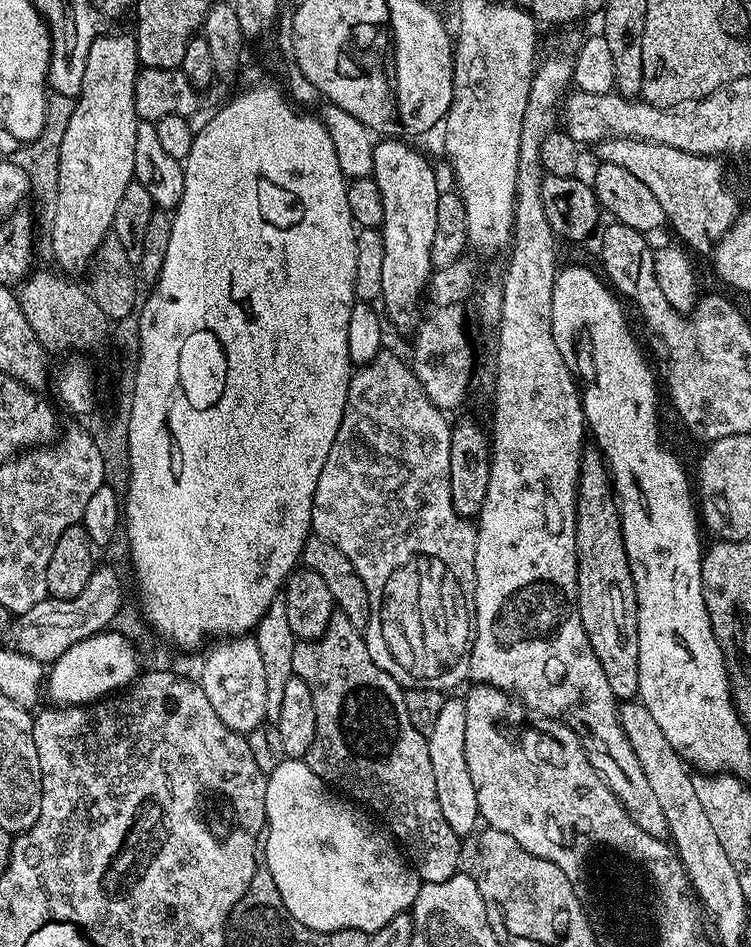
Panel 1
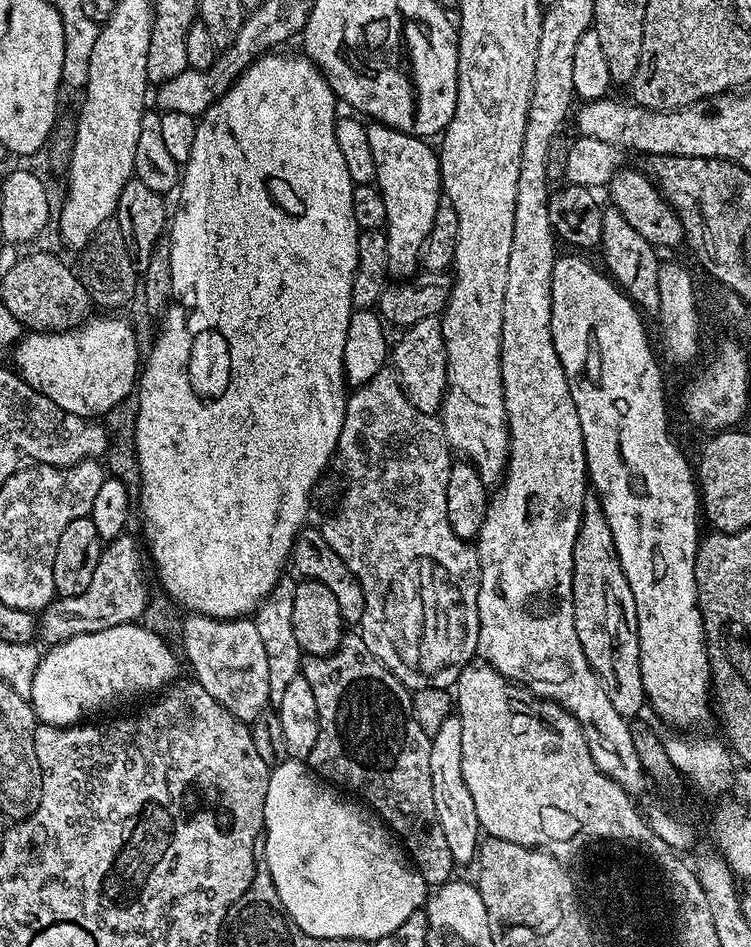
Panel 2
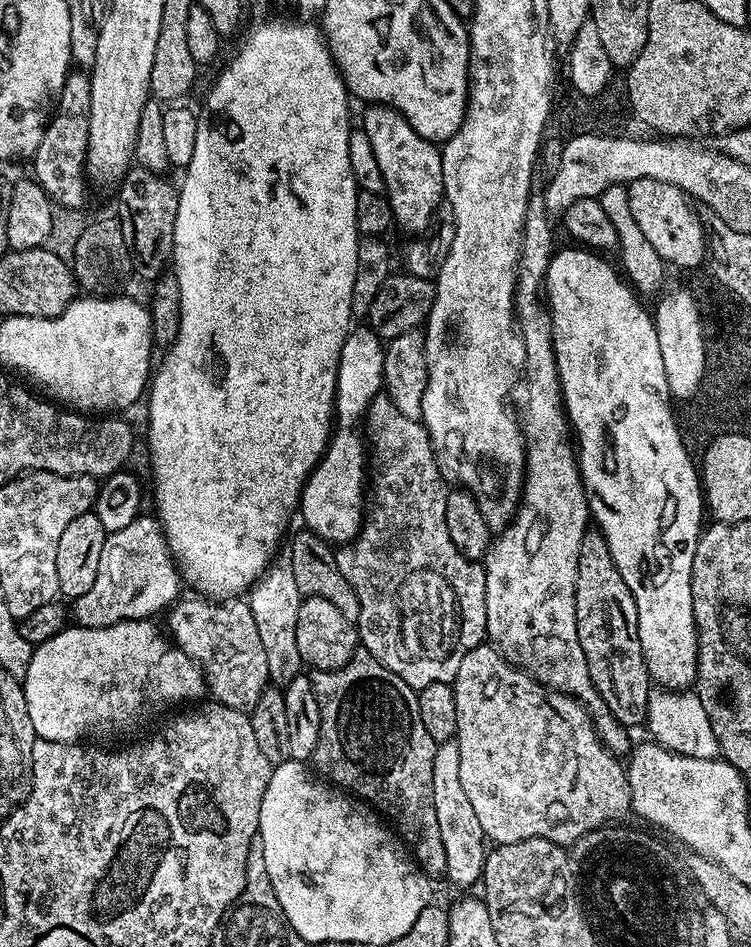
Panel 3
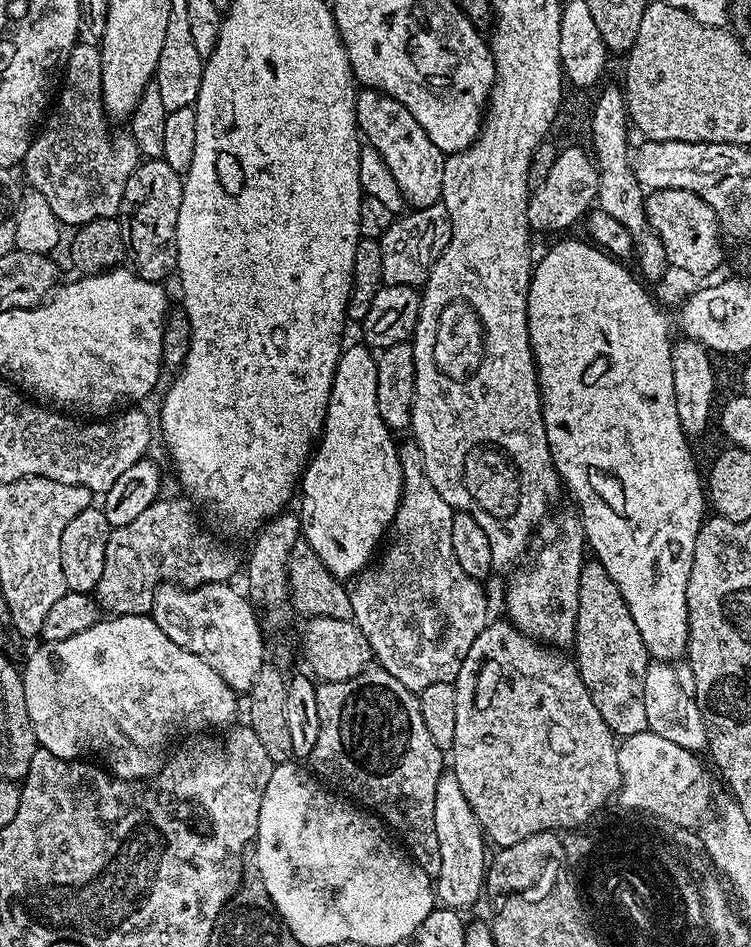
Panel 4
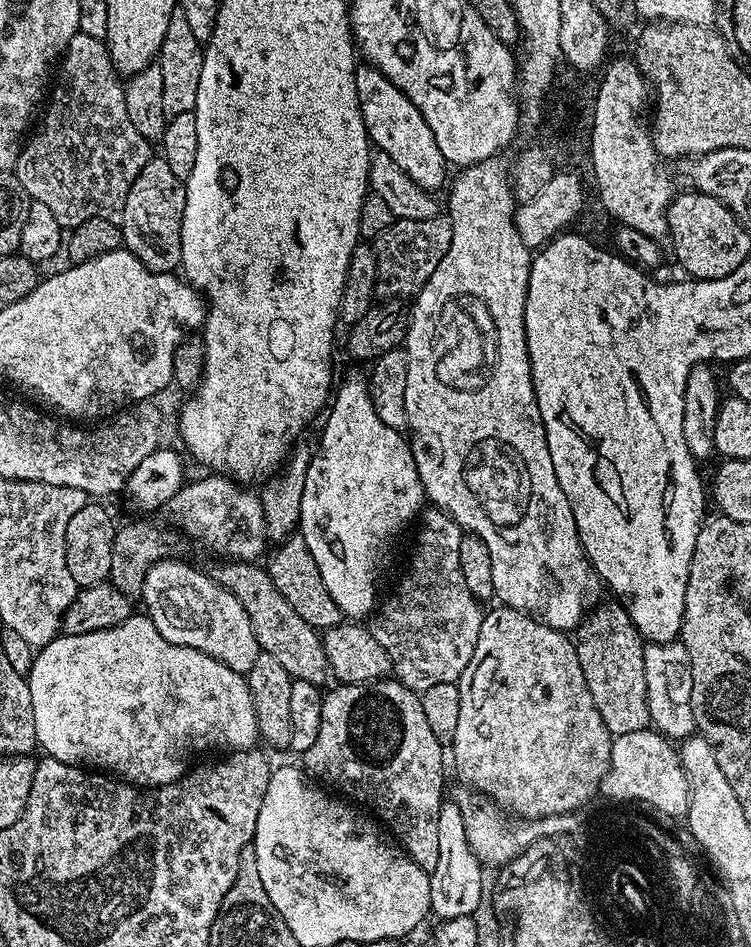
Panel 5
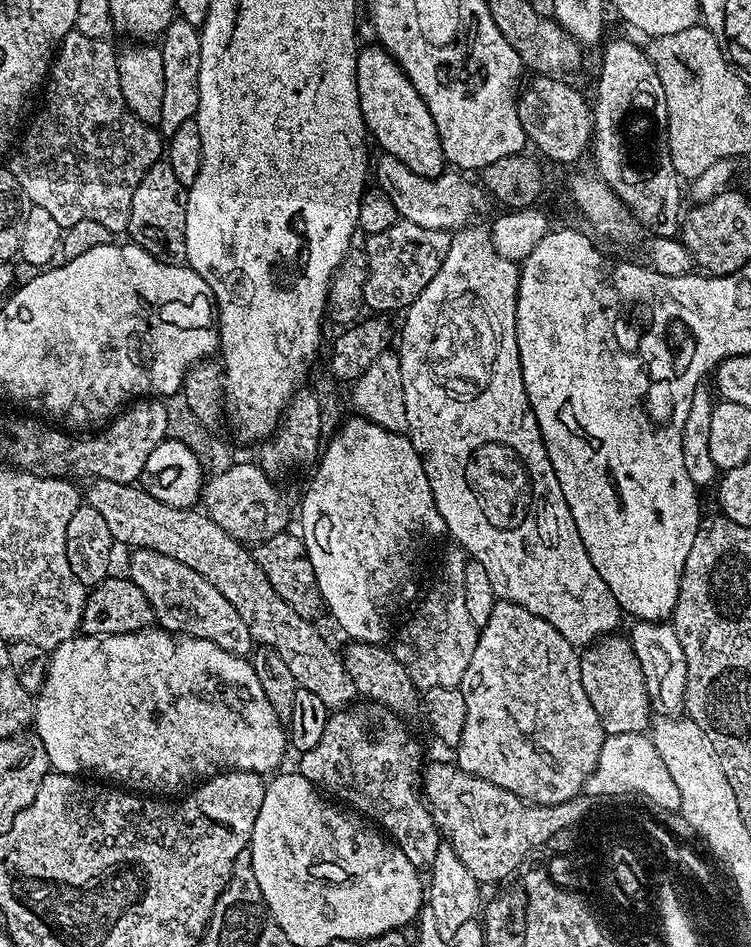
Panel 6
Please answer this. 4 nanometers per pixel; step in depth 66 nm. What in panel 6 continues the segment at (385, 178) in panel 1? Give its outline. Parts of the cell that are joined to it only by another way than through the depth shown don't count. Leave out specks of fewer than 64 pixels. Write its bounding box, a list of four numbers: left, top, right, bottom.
[356,42,446,180]

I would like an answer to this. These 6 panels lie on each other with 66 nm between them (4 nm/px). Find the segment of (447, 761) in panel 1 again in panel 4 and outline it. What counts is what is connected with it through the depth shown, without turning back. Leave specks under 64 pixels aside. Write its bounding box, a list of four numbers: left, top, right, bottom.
[434,770,486,910]

